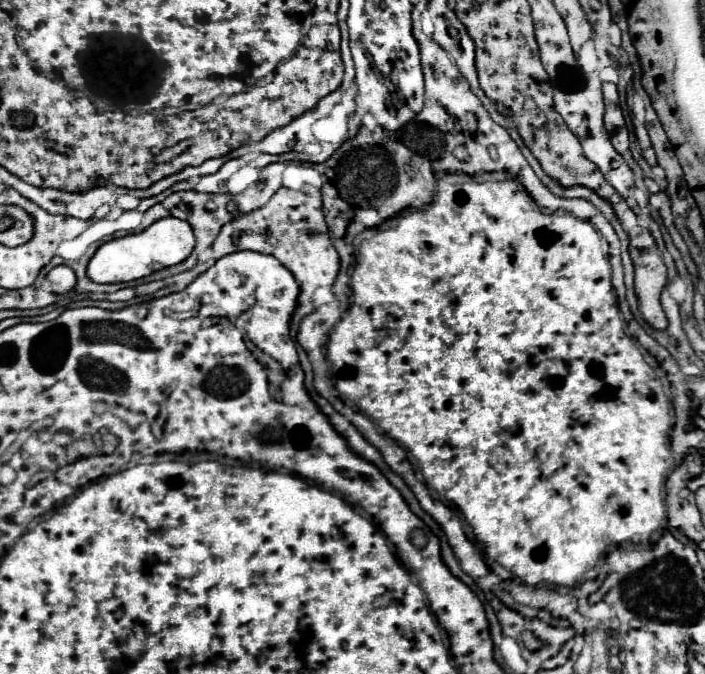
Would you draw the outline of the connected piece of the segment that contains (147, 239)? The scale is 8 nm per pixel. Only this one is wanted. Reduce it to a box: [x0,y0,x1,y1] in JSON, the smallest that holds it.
[87,217,195,283]

